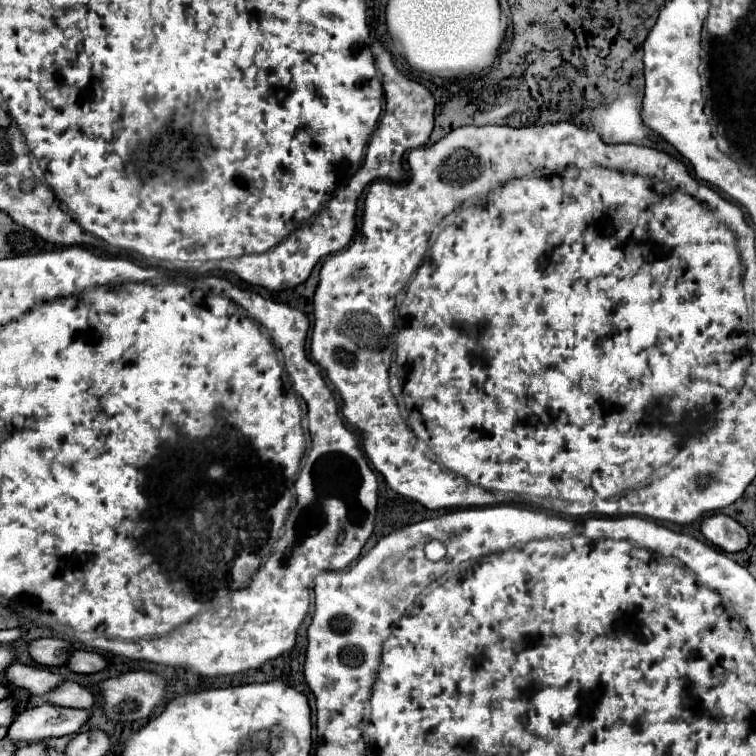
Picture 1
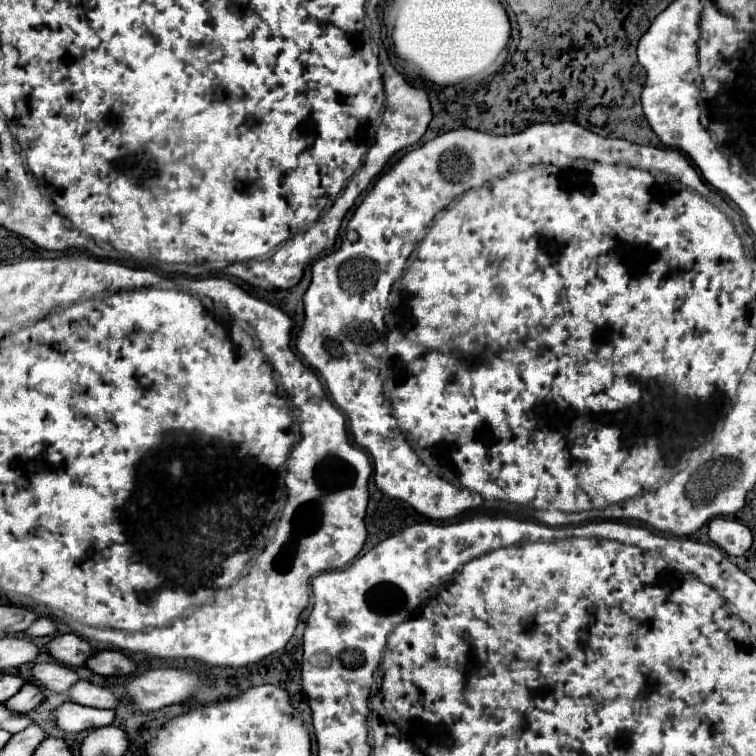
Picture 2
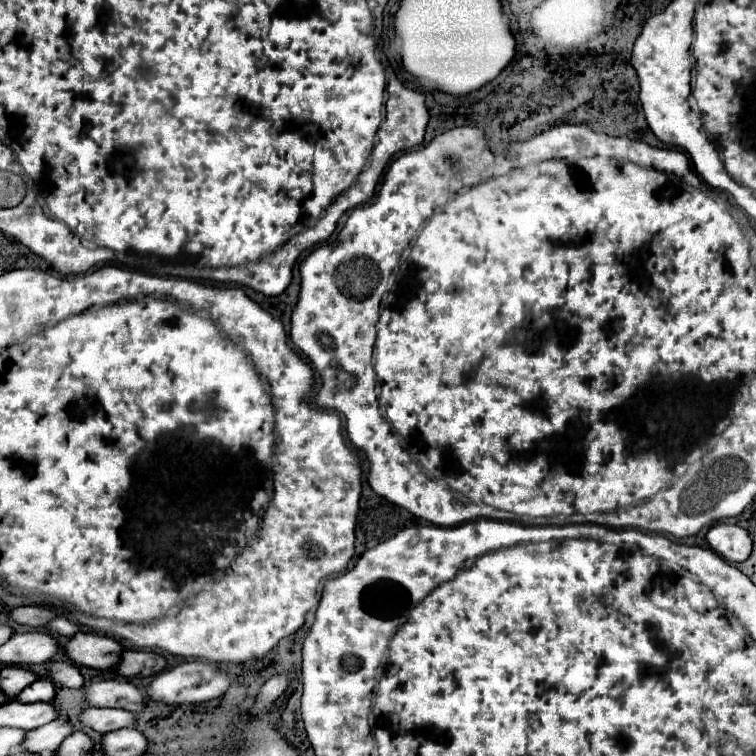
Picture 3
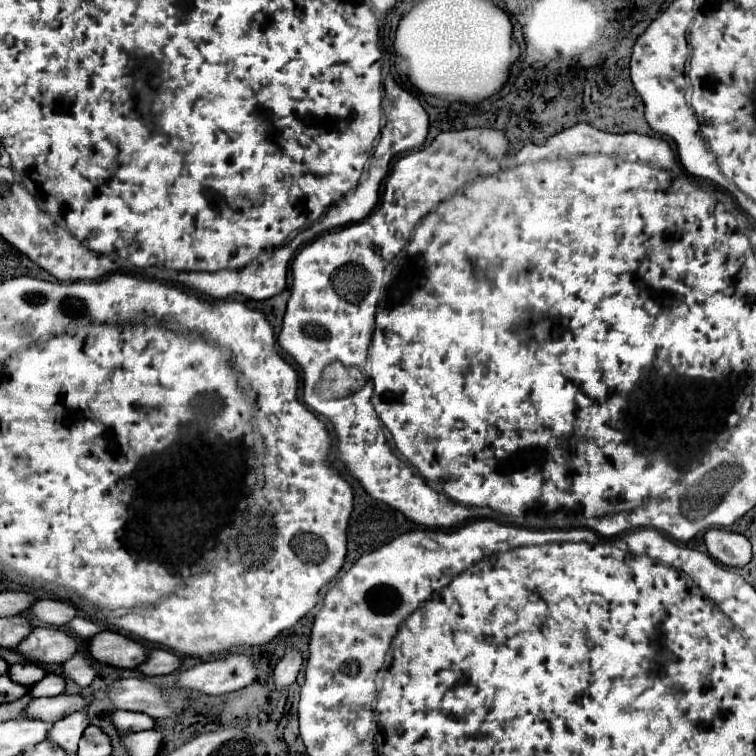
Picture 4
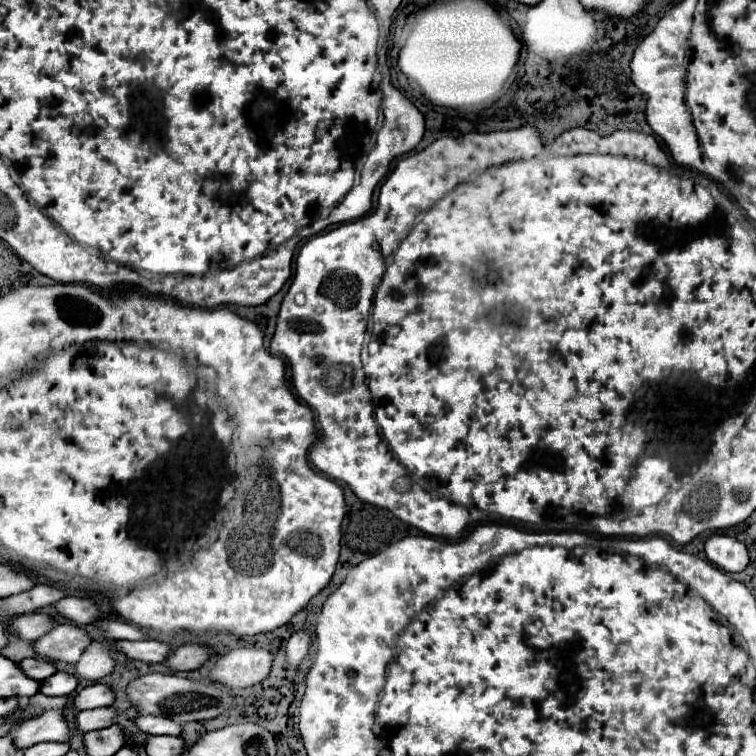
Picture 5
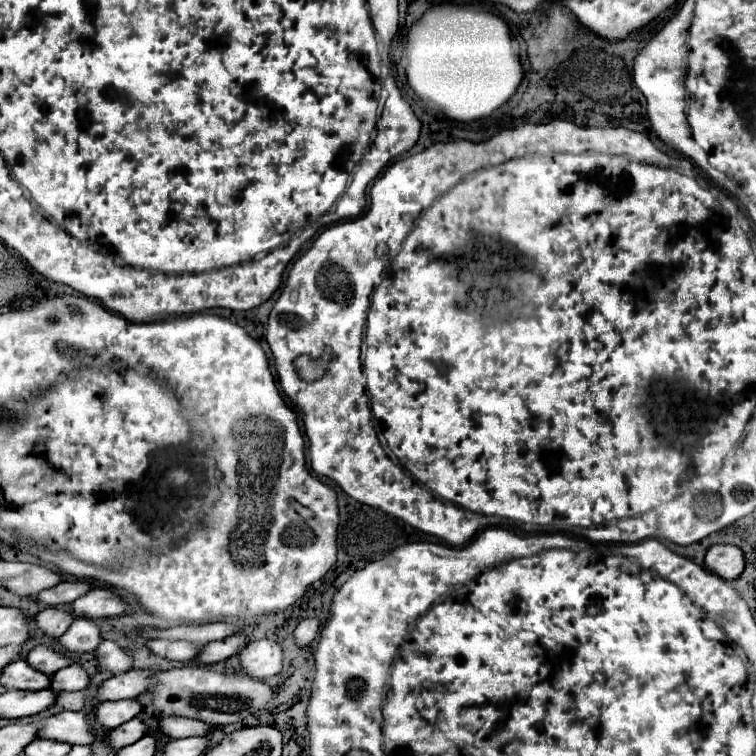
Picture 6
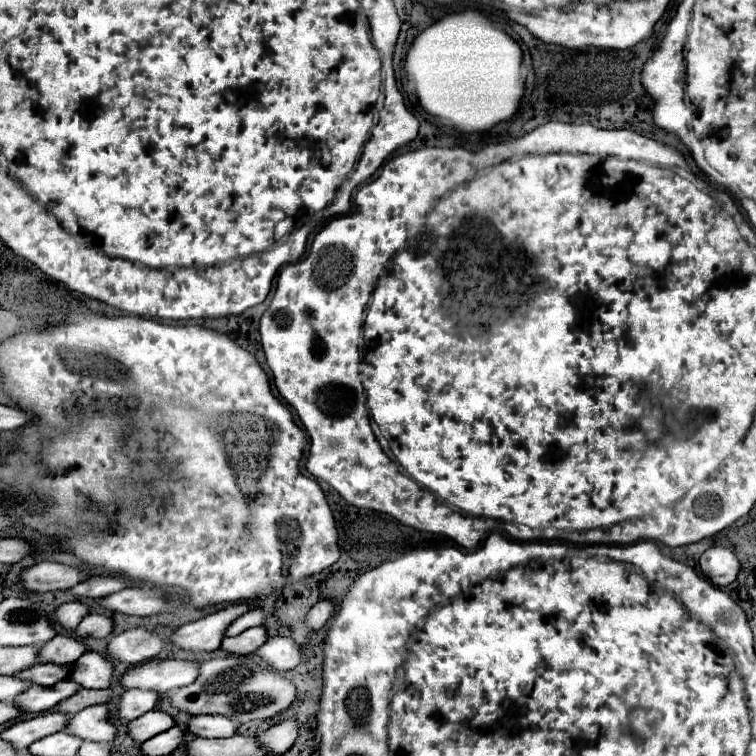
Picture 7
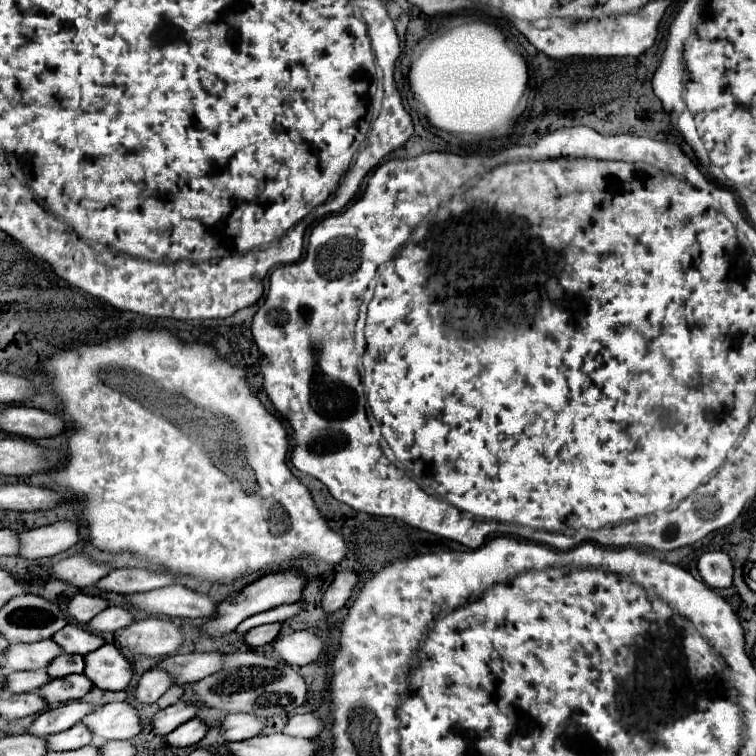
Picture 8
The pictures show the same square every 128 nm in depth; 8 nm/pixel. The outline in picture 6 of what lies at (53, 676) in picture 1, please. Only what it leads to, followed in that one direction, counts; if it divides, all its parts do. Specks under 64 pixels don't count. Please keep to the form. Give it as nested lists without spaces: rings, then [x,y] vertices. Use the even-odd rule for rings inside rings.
[[[102,640],[96,648],[96,668],[98,670],[108,670],[112,674],[122,674],[130,670],[132,658],[116,644],[110,640]]]

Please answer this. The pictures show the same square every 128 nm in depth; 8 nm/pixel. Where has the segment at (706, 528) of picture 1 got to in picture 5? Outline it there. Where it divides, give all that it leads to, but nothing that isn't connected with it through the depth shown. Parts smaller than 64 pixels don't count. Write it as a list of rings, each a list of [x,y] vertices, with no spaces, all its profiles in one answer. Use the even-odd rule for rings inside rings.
[[[726,534],[706,538],[706,558],[726,572],[742,572],[748,566],[746,546]]]

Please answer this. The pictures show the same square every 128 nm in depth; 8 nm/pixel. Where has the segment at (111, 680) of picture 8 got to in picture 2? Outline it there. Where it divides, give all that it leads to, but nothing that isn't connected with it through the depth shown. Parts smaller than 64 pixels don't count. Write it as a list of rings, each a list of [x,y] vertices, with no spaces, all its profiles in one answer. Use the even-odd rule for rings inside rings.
[[[24,684],[20,688],[20,692],[14,694],[12,698],[8,698],[6,702],[2,702],[2,706],[14,714],[28,714],[32,708],[36,708],[42,702],[42,698],[44,698],[44,694],[38,686]]]

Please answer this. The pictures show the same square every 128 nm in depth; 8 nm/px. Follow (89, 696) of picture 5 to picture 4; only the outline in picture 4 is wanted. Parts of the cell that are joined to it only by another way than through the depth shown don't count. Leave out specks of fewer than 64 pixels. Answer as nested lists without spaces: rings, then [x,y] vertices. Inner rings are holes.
[[[60,694],[54,698],[38,698],[26,706],[24,716],[30,720],[42,720],[46,724],[54,724],[54,722],[62,720],[64,716],[68,716],[76,710],[82,710],[86,704],[88,702],[84,696]]]

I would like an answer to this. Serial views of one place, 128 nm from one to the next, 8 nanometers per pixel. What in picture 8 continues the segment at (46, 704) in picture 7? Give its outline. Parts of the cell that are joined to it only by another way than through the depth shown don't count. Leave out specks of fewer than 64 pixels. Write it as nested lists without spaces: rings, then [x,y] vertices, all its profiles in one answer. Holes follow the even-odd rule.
[[[70,674],[66,678],[54,678],[46,686],[38,688],[38,694],[46,698],[50,704],[62,704],[70,700],[80,700],[88,690],[92,688],[92,682],[84,674]]]

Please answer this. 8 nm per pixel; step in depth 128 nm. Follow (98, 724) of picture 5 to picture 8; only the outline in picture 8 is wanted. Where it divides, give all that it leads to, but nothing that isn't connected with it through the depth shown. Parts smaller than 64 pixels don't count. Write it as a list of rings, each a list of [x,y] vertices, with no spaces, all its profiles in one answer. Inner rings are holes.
[[[148,670],[136,684],[134,690],[134,698],[140,704],[154,704],[170,686],[172,686],[172,678],[166,676],[166,672],[162,670]]]

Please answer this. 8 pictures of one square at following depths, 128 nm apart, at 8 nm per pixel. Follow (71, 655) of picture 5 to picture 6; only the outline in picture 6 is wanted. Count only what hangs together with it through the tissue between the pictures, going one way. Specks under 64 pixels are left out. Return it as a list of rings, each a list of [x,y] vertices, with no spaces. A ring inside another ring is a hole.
[[[76,618],[70,628],[66,630],[66,634],[62,634],[58,638],[58,644],[62,650],[66,652],[76,652],[76,654],[84,654],[84,652],[92,652],[96,650],[96,646],[100,644],[100,630],[98,626],[88,620],[88,618]]]

